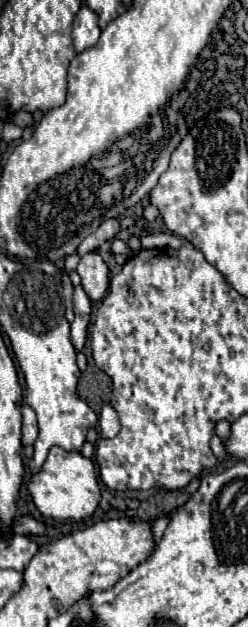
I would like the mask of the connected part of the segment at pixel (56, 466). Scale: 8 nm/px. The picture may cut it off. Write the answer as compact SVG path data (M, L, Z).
M53 447L49 451L41 471L31 475L27 489L41 515L53 519L85 519L93 515L101 497L93 461L83 457L81 453L67 453L65 449L59 447Z

